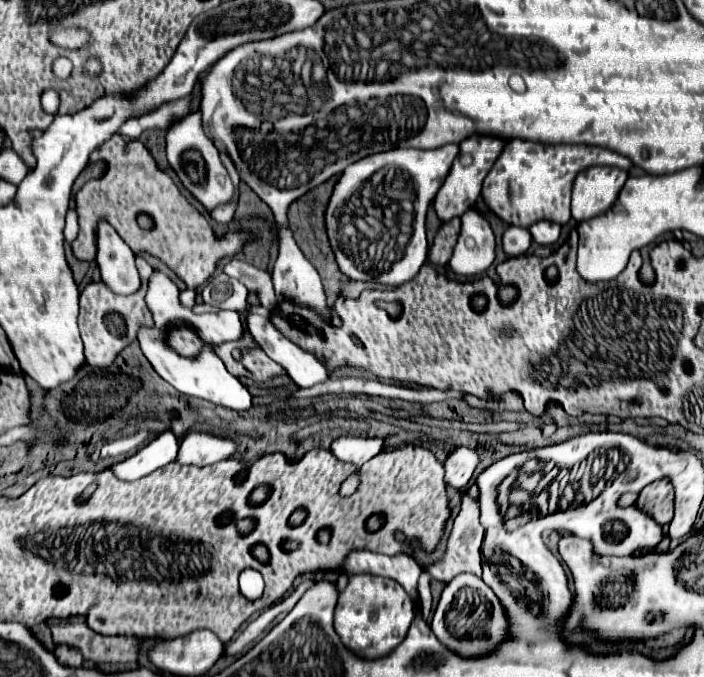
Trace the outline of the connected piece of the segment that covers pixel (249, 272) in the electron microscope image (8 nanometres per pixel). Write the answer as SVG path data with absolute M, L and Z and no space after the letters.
M232 259L226 267L224 267L226 275L236 277L238 281L242 281L246 285L248 291L256 293L260 299L260 305L268 311L276 309L276 295L274 295L274 287L272 287L272 275L268 271L260 271L254 265L240 261L240 259Z

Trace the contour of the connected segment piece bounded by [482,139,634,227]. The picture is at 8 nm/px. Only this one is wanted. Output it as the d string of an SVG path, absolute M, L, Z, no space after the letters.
M510 139L490 169L482 185L482 199L494 215L516 227L530 227L536 221L554 221L564 225L570 221L570 191L578 171L590 165L612 165L630 171L634 163L606 147L590 145L546 145L526 139Z

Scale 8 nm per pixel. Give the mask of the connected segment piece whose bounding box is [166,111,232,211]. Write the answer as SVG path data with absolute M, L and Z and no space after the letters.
M200 111L182 115L174 119L172 127L166 131L166 155L172 169L178 173L182 185L208 209L212 211L216 205L230 201L232 197L232 181L228 177L226 167L218 157L218 149L214 147L212 139L206 137L202 129L202 115Z

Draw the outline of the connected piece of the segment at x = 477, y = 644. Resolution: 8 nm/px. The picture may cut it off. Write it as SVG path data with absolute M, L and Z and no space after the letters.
M460 573L444 587L430 625L442 645L446 645L452 653L470 659L494 653L494 649L510 637L510 633L506 633L510 621L506 619L504 605L482 577L476 577L474 573Z

